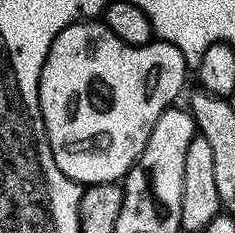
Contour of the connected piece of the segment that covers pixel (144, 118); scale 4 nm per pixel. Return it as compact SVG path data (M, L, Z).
M99 19L77 21L74 25L61 30L57 39L53 39L53 43L49 47L49 55L45 59L43 70L39 76L39 110L45 123L49 147L53 151L53 159L59 170L69 179L78 181L83 187L106 181L122 182L123 178L127 176L127 172L135 166L135 161L141 155L141 151L145 151L145 143L149 143L149 135L153 131L157 119L161 119L161 115L176 104L175 96L182 91L183 80L186 79L187 72L189 72L189 66L181 55L181 51L177 47L168 45L166 41L155 39L150 45L130 45L117 39L117 35L113 35L109 26Z

